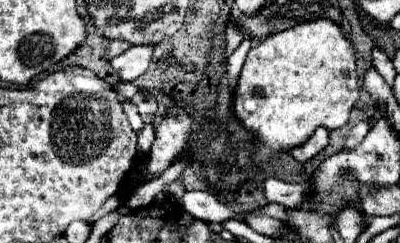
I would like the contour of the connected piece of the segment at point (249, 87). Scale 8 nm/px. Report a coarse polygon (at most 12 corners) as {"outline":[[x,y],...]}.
{"outline":[[319,18],[249,50],[233,110],[253,160],[345,126],[351,38]]}

